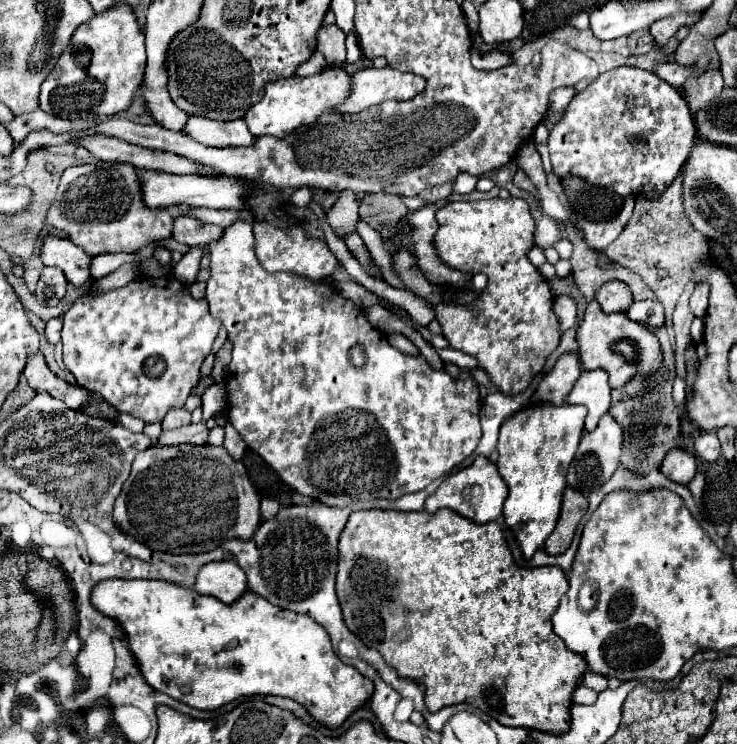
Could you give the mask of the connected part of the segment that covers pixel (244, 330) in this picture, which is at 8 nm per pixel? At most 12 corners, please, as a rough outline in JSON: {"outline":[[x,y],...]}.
{"outline":[[209,244],[227,414],[327,506],[479,444],[479,390],[321,282]]}

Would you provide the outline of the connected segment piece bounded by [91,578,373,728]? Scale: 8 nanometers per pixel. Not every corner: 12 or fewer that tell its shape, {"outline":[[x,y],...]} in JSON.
{"outline":[[105,580],[145,680],[199,710],[287,696],[337,728],[373,682],[305,614]]}

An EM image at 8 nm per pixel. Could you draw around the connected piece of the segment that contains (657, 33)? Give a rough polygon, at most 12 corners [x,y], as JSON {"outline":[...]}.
{"outline":[[701,12],[677,14],[651,24],[657,44],[665,44],[683,24],[701,20]]}

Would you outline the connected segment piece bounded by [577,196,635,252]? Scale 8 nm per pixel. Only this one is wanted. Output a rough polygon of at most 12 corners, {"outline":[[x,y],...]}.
{"outline":[[635,198],[609,222],[577,216],[577,228],[591,252],[601,252],[621,234],[631,218]]}

